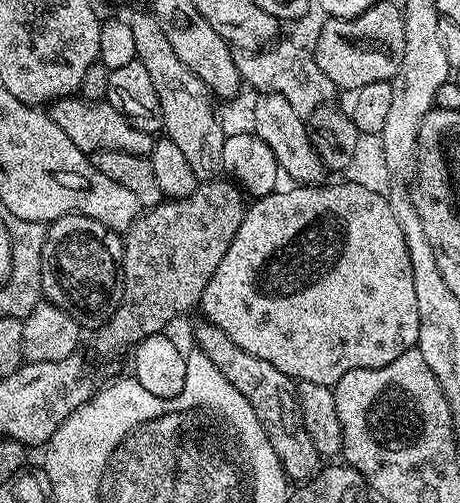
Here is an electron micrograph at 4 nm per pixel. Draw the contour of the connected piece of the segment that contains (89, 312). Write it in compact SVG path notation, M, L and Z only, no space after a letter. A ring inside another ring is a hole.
M77 213L59 217L57 221L47 226L47 231L46 243L42 247L42 287L40 291L43 300L48 301L54 307L62 307L62 311L66 311L66 315L73 317L85 330L99 329L107 323L110 315L114 315L120 302L124 259L124 243L121 234L86 215Z

